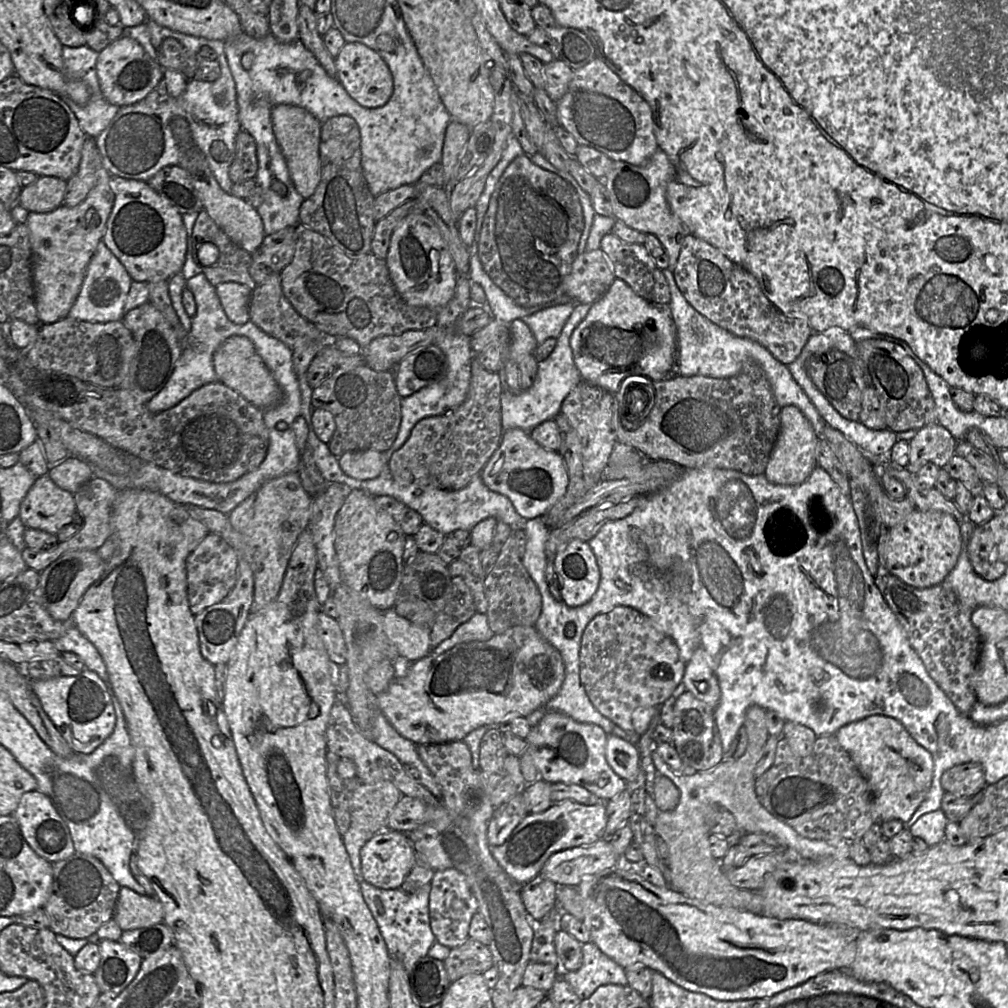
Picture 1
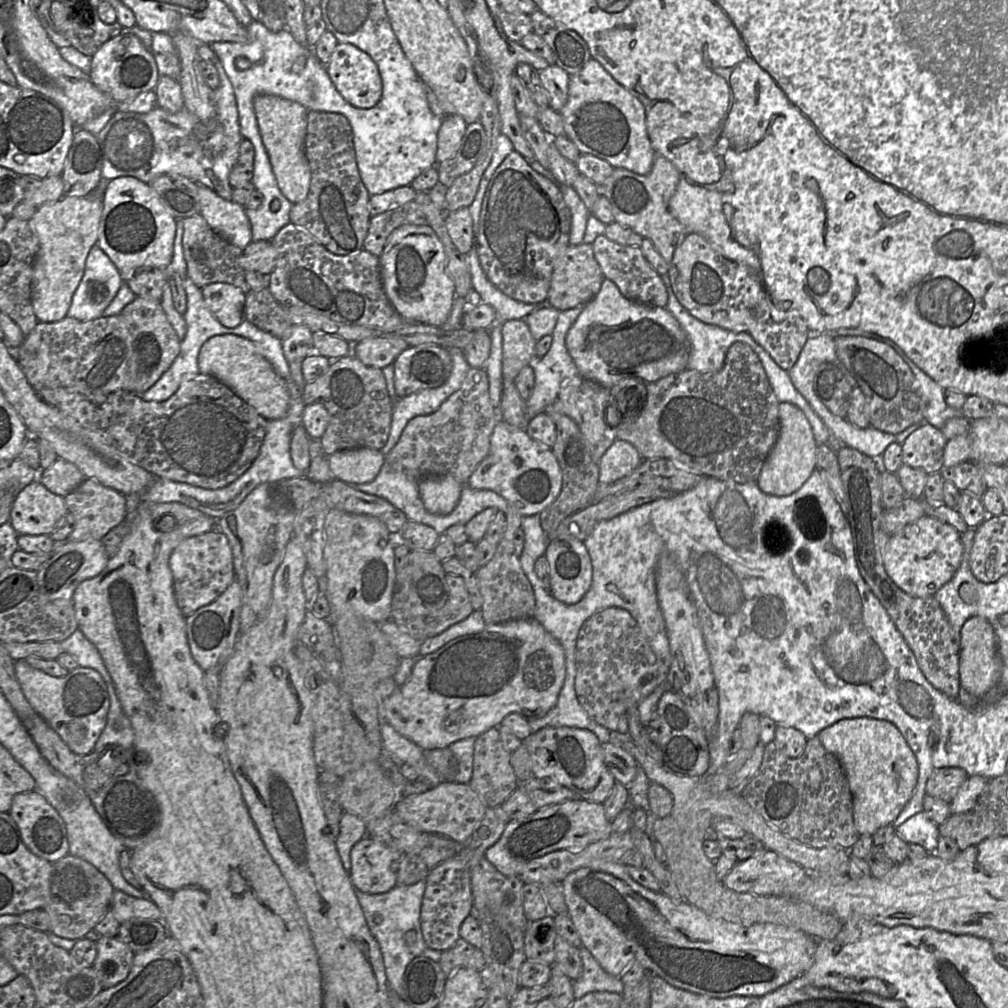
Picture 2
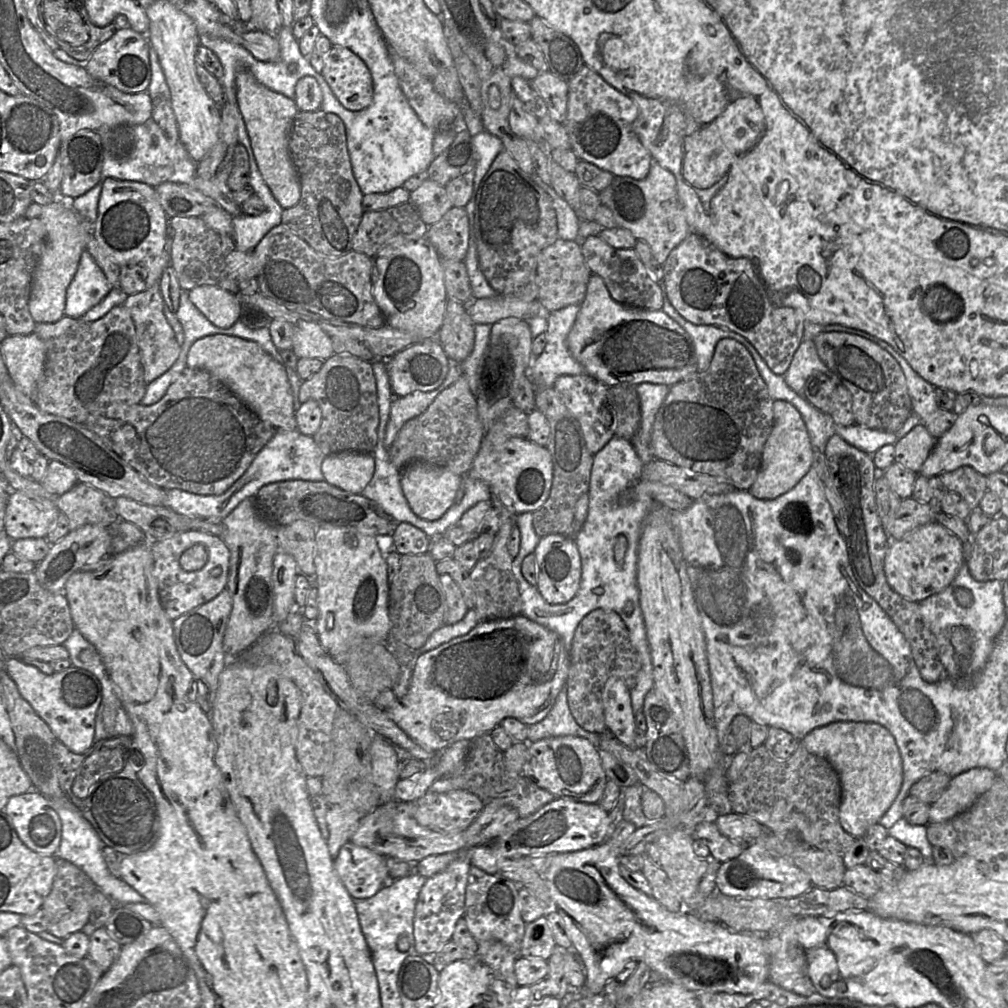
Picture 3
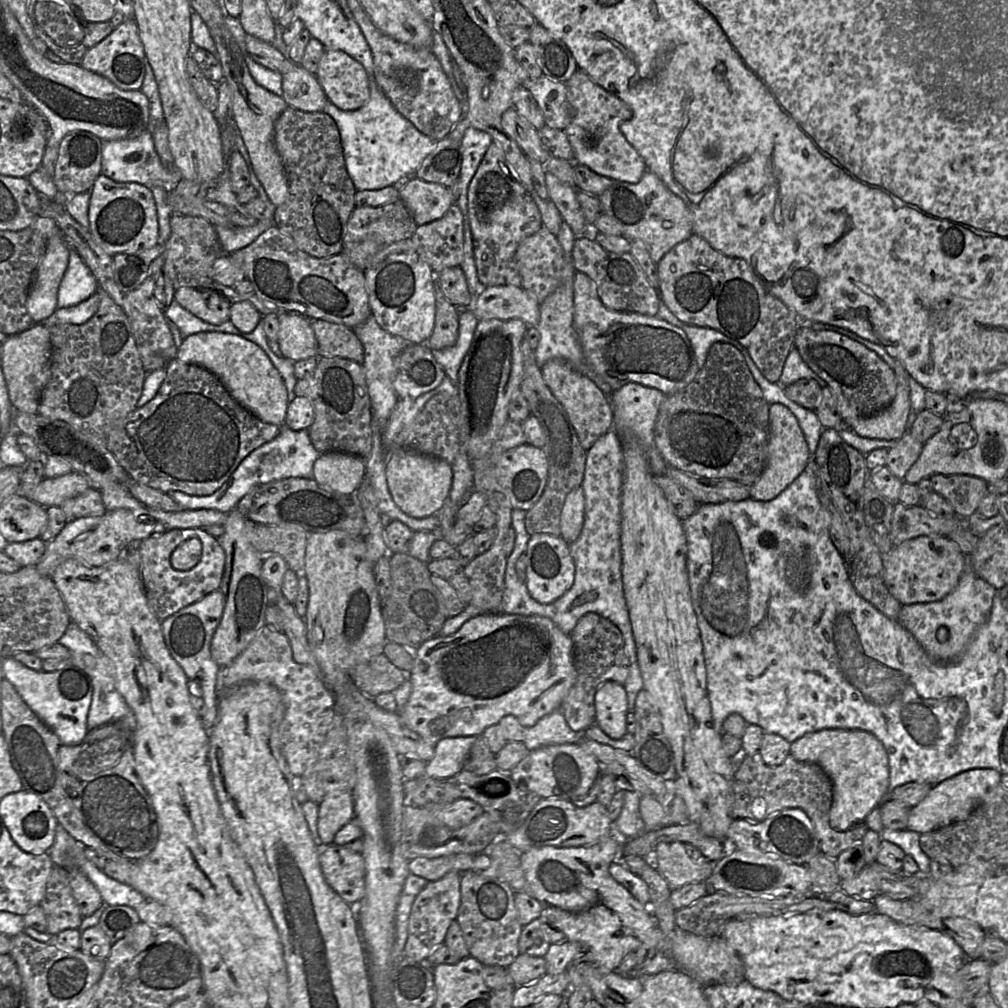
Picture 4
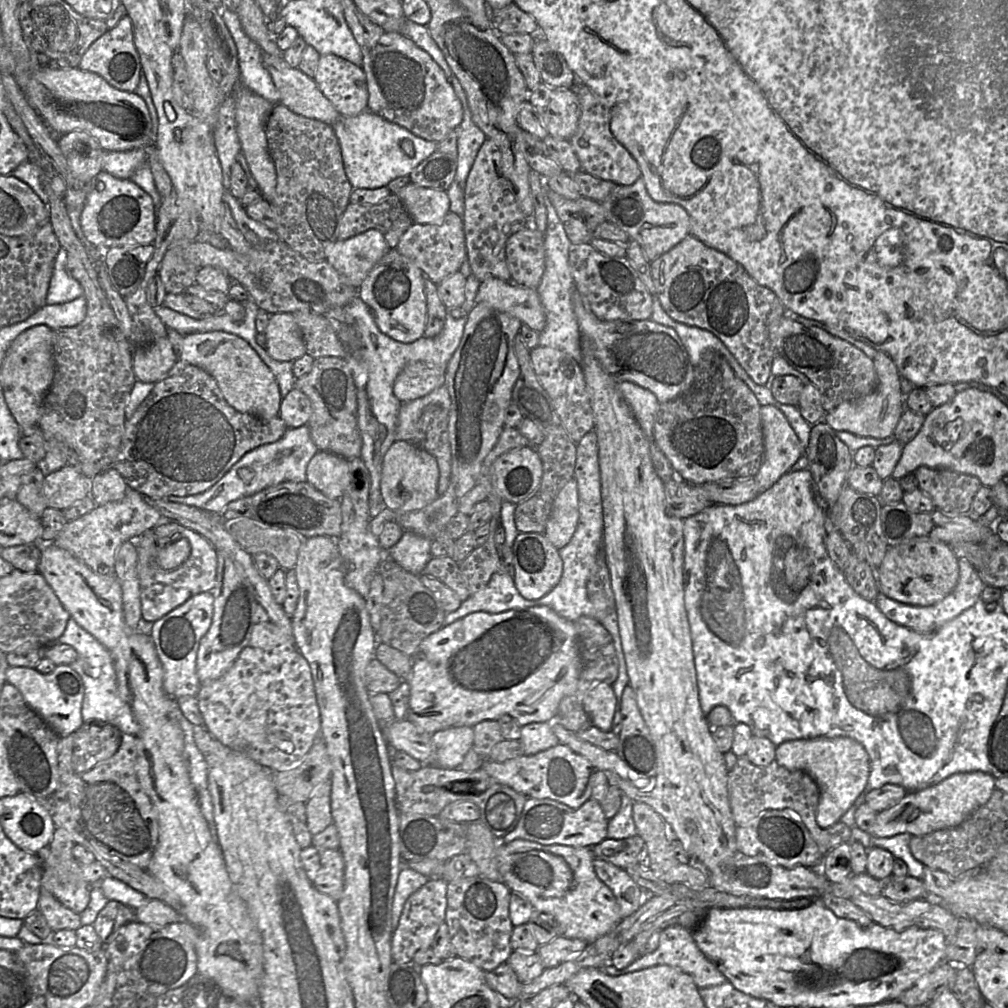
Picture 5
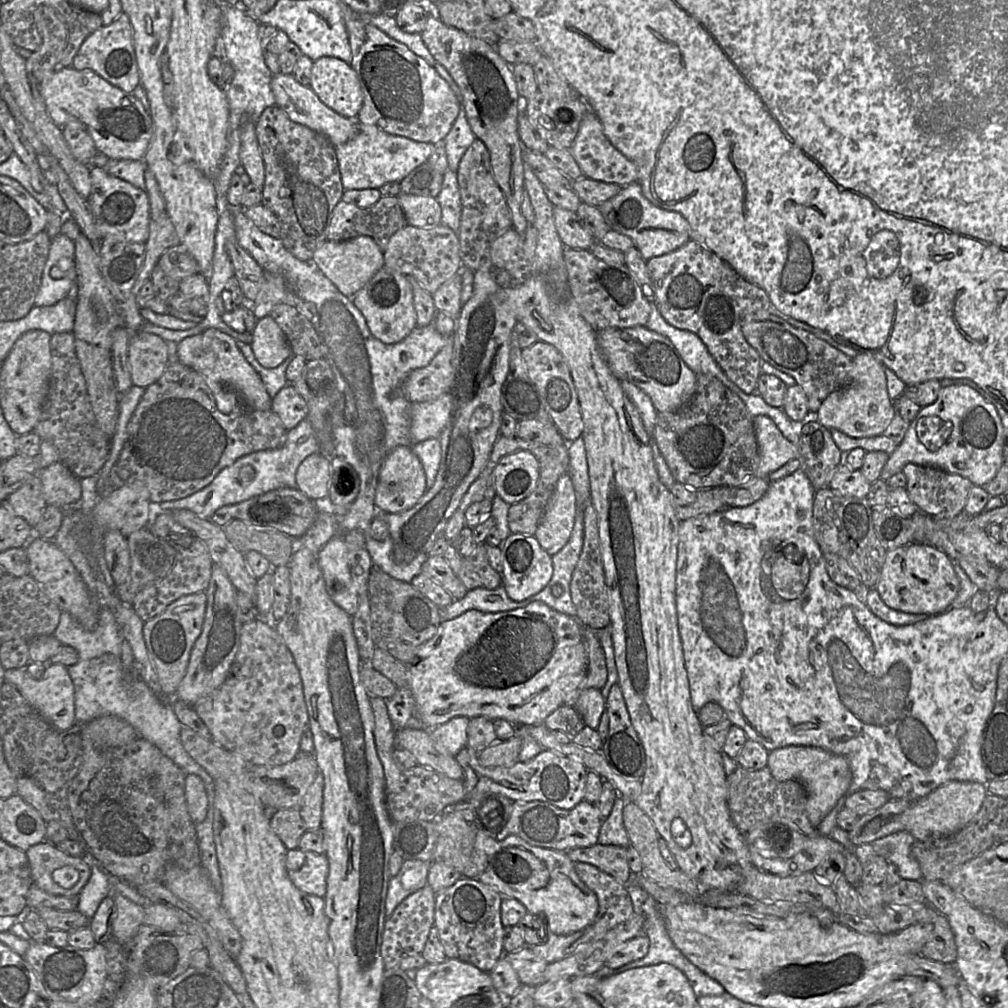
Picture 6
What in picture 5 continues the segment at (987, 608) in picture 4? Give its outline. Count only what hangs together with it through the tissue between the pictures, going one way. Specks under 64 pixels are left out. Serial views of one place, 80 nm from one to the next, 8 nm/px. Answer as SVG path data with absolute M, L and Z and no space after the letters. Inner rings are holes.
M959 559L959 579L954 590L940 602L931 606L913 606L903 604L880 593L874 601L878 609L891 621L909 628L919 634L928 635L936 632L945 623L974 606L981 597L986 584L982 581L974 567L966 559Z

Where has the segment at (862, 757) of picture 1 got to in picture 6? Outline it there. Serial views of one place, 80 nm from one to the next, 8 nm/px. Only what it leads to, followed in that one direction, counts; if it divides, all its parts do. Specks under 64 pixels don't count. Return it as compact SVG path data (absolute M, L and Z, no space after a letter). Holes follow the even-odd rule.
M790 745L774 749L769 752L767 767L779 782L796 780L802 783L807 792L807 816L815 828L818 828L837 802L848 795L852 781L850 766L845 757L813 746Z

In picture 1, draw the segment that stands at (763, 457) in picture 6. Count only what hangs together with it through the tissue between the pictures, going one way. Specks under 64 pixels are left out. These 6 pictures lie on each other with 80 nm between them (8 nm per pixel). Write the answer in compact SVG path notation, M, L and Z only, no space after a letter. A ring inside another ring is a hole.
M793 405L780 410L780 430L764 471L766 479L778 485L803 483L817 466L816 448L818 437L804 414Z

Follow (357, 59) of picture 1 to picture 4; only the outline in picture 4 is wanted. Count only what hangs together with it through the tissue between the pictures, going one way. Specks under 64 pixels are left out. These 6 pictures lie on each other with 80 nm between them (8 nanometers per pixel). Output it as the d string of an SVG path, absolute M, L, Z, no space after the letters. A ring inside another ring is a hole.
M326 50L316 78L328 101L341 110L358 110L370 99L370 75L361 63L343 51Z

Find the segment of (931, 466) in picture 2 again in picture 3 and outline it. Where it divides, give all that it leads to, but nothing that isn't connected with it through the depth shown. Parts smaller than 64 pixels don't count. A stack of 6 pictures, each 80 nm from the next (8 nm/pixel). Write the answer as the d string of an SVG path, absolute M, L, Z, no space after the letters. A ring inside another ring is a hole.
M919 423L895 442L894 463L918 473L936 442L937 439Z

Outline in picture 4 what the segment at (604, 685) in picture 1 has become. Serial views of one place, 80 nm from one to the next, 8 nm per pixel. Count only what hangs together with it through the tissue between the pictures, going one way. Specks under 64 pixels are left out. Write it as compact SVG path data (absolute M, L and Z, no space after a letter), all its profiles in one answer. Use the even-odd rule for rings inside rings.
M590 612L577 623L571 638L574 647L576 680L560 705L567 724L576 732L584 732L595 724L595 693L606 681L624 684L629 675L629 661L620 629L609 619Z

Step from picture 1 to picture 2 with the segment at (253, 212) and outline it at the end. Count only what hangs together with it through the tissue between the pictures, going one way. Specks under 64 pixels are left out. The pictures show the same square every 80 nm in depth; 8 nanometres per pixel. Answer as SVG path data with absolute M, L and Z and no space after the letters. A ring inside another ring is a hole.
M197 184L200 214L208 225L231 244L244 249L252 242L250 221L243 205L225 200L205 185Z

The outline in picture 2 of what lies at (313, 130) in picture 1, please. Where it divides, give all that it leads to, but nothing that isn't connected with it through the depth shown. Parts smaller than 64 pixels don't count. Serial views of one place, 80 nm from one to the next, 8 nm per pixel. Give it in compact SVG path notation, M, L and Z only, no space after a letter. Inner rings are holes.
M270 94L257 95L253 105L262 142L279 189L291 203L299 203L306 198L311 181L311 171L305 156L309 110L295 101Z

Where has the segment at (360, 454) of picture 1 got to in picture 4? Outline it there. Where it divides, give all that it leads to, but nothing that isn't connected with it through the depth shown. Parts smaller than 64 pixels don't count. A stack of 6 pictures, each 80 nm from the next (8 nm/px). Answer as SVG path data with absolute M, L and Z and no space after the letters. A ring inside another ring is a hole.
M328 452L320 454L313 465L313 480L322 488L344 495L354 494L366 472L361 457Z

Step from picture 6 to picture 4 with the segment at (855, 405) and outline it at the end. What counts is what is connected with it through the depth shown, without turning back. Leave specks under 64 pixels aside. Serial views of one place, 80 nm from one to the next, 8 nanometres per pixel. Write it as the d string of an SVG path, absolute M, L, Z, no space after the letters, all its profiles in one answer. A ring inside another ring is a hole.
M856 334L854 340L874 351L888 364L895 373L897 390L895 398L887 407L871 416L858 417L855 421L849 421L847 428L853 430L861 437L882 440L898 440L906 432L906 422L911 410L915 413L925 410L926 389L907 372L900 360L890 355L883 347L861 338Z

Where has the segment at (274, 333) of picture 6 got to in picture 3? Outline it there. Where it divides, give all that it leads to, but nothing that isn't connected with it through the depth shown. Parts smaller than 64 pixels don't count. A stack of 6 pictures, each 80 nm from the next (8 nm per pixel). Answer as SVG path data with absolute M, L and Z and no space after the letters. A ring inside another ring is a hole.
M299 321L295 324L291 351L299 359L313 358L325 361L334 355L331 336L311 321Z

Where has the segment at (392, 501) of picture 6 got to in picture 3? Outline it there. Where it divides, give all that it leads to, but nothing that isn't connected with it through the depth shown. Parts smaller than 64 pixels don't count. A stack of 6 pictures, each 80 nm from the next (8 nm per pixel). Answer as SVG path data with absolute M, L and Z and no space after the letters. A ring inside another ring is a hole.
M412 462L401 470L401 488L412 511L424 520L440 519L454 504L462 477L447 468L425 462Z

